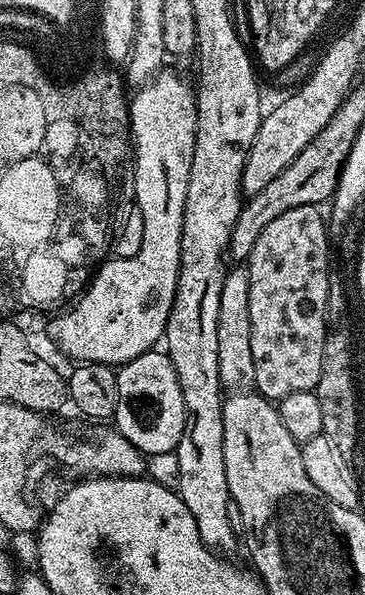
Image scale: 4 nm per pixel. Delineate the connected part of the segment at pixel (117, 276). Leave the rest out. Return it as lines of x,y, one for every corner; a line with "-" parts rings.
163,69
154,76
150,82
146,83
133,92
129,100
130,105
130,126
128,128
132,136
132,164
137,170
137,200
139,201
140,217
144,217
144,241
140,241
140,249
127,259
110,257
105,260
93,272
92,278
86,284
84,290
77,296
75,305
71,311
66,311
63,315
58,315
50,323
50,339
67,355
78,363
109,363
111,365
121,365
140,357
140,353
155,350
159,346
160,340
166,333
166,322
168,313
172,309
172,301
176,293
178,284
178,271
182,267
182,230
184,229
184,201
188,198
188,173
192,173
192,153
196,145
196,129
198,128
198,97
195,88
182,75
177,75
174,71

